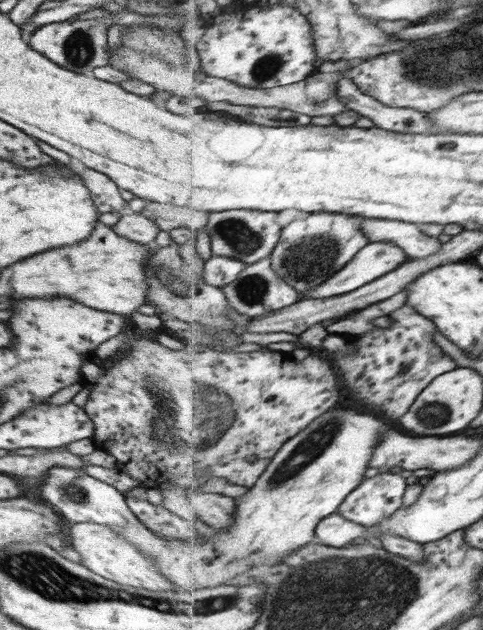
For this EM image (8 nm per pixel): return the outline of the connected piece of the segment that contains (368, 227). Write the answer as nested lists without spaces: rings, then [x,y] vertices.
[[[364,218],[362,229],[373,242],[392,242],[400,246],[409,256],[415,260],[429,258],[437,254],[443,248],[439,238],[429,236],[420,229],[419,224],[411,222],[397,222],[397,220],[385,220],[376,218]]]

